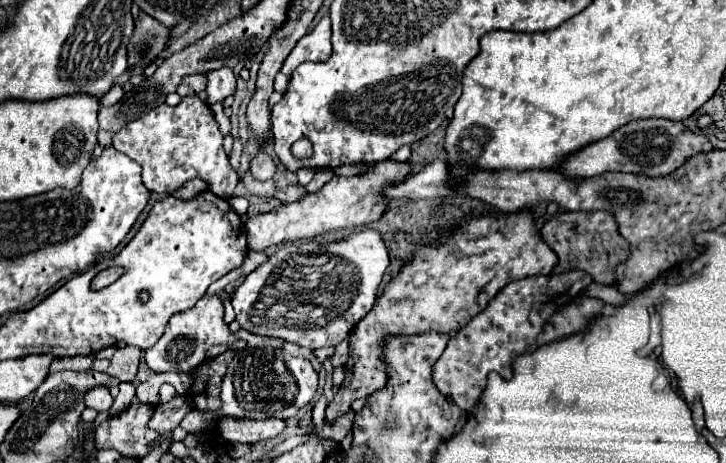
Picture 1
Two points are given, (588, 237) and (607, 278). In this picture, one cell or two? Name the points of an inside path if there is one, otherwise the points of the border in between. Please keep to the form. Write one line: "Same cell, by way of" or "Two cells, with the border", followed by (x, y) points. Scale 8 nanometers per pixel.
Same cell, by way of (602, 256)

